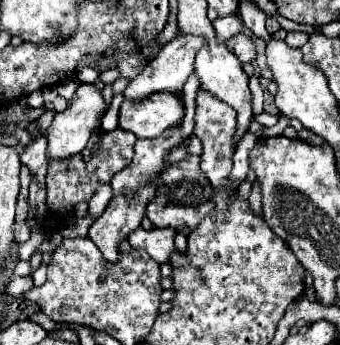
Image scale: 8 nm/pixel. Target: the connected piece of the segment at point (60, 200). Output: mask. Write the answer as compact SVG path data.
M116 128L116 130L112 130L112 132L102 132L102 134L98 136L98 144L100 144L100 146L98 146L98 152L92 154L88 162L82 158L82 154L72 156L72 158L64 158L64 160L50 160L48 174L46 174L46 190L48 190L46 206L48 208L47 214L49 215L44 219L44 227L49 228L57 225L54 220L59 217L60 210L64 210L64 205L66 205L66 208L72 209L76 204L80 204L80 202L90 202L90 198L94 196L96 188L98 188L102 182L104 182L104 184L110 184L112 176L128 166L132 161L136 136L130 134L130 132L122 132L120 128Z

